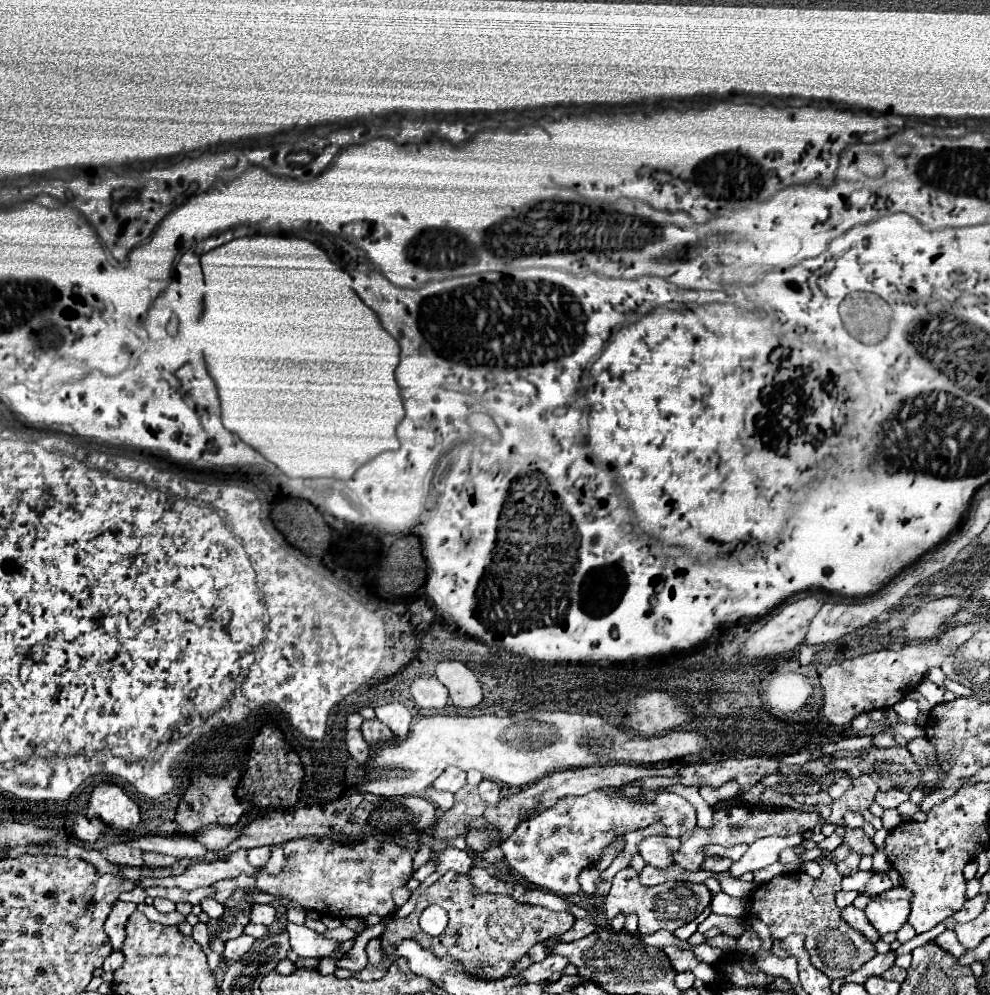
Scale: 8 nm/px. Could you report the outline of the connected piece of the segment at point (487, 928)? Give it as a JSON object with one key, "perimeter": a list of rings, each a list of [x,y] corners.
{"perimeter":[[[449,871],[423,895],[419,895],[417,907],[409,917],[393,919],[385,927],[385,933],[381,935],[381,949],[385,953],[393,953],[403,939],[415,939],[437,957],[453,955],[473,977],[503,979],[535,943],[559,937],[569,931],[573,923],[575,917],[571,913],[553,913],[545,907],[521,905],[505,895],[475,895],[473,883],[469,883],[467,875]]]}

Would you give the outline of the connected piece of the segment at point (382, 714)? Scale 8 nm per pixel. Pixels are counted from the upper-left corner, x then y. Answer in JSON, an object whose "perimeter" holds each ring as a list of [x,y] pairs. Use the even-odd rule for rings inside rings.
{"perimeter":[[[389,703],[389,705],[375,707],[375,713],[377,713],[377,719],[381,723],[385,723],[395,733],[395,737],[405,739],[405,735],[409,733],[409,725],[411,725],[413,717],[403,703]]]}

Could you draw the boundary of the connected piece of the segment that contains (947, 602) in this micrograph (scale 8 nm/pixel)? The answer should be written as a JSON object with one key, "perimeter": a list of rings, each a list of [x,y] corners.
{"perimeter":[[[943,597],[923,605],[915,615],[911,615],[905,623],[905,635],[909,639],[933,639],[943,631],[943,625],[951,621],[951,617],[965,607],[965,599],[961,597]]]}

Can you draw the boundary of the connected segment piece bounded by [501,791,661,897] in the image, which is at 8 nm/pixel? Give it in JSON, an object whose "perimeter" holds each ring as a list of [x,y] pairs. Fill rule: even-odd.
{"perimeter":[[[591,791],[583,797],[561,799],[551,809],[525,819],[513,835],[501,843],[501,849],[509,867],[521,873],[529,883],[569,897],[581,891],[577,877],[583,869],[595,865],[603,851],[629,831],[655,823],[657,815],[661,815],[661,811],[657,811],[655,803],[637,803],[633,799],[621,799],[621,795],[609,797],[603,791]]]}

